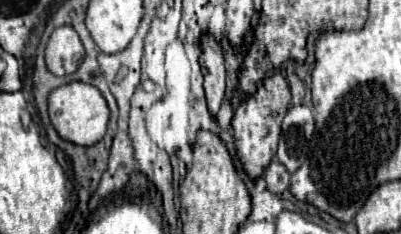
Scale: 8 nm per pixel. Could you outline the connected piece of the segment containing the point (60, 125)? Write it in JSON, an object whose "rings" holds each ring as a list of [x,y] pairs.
{"rings":[[[70,82],[52,90],[48,96],[48,114],[58,136],[76,146],[92,146],[98,140],[102,140],[102,136],[106,134],[108,118],[110,118],[110,110],[100,90],[84,82]]]}

